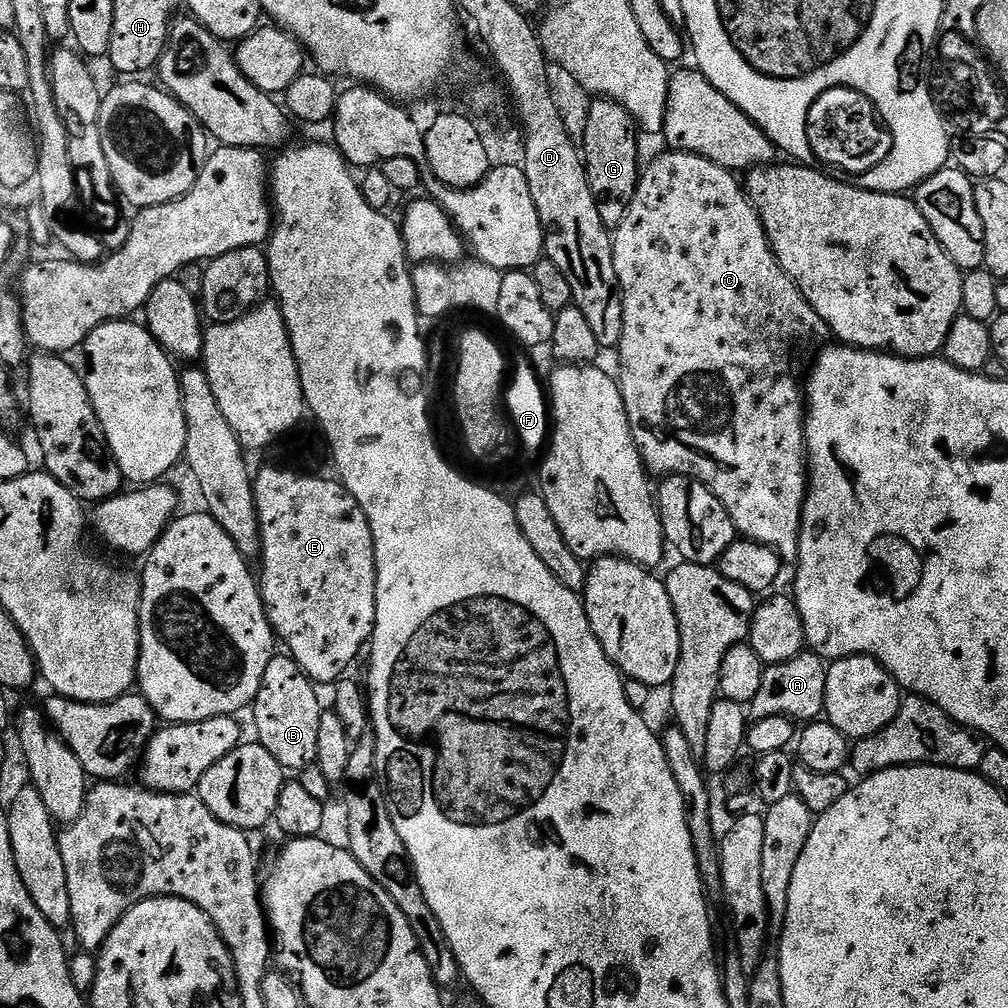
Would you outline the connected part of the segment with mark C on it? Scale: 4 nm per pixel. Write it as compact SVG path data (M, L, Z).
M664 150L661 156L647 161L641 171L640 181L626 218L611 233L614 270L620 283L622 298L622 338L620 355L620 393L626 406L632 437L645 469L657 477L689 476L702 482L726 506L737 533L749 540L756 540L767 548L773 548L781 561L792 562L800 554L800 523L804 499L808 497L808 454L804 447L804 417L806 400L802 395L802 384L795 380L800 368L796 365L796 348L808 348L815 340L829 335L826 322L806 302L798 286L788 277L786 270L773 254L766 230L748 201L745 185L738 181L737 173L689 152Z

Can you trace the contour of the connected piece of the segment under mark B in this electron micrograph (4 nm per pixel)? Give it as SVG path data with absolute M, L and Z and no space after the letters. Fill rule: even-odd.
M287 654L273 655L270 666L266 666L266 674L262 674L262 686L250 708L256 719L255 739L266 751L274 754L276 761L286 770L307 768L316 759L318 722L322 711L316 692L317 685Z

